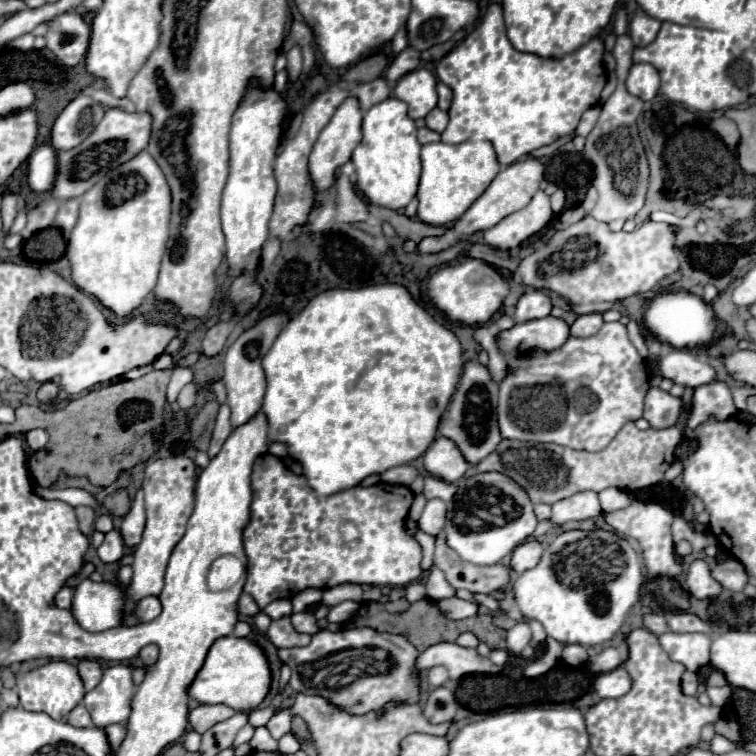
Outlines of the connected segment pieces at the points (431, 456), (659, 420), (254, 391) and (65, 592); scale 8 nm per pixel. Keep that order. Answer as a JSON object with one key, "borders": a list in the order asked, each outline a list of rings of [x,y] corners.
{"borders":[[[[440,436],[430,444],[428,452],[424,454],[424,468],[436,478],[456,482],[472,468],[472,464],[468,464],[468,460],[460,456],[460,448],[456,448],[452,440]]],[[[650,388],[644,400],[644,418],[652,428],[674,426],[682,412],[682,400],[670,396],[660,388]]],[[[272,314],[264,320],[260,320],[254,328],[246,330],[226,352],[226,358],[224,358],[224,386],[226,386],[226,392],[228,392],[228,406],[232,410],[232,416],[230,416],[232,428],[238,428],[238,426],[246,424],[248,420],[252,420],[260,412],[260,404],[262,404],[264,388],[266,388],[262,358],[266,356],[268,348],[274,344],[280,328],[282,328],[282,316]]],[[[62,588],[62,590],[54,596],[54,606],[58,606],[58,608],[70,608],[72,594],[74,594],[72,588]]]]}

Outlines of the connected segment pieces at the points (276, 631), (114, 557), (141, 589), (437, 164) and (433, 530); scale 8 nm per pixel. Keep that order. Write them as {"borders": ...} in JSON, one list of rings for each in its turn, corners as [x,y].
{"borders":[[[[290,616],[272,620],[268,628],[268,638],[276,648],[300,648],[300,646],[308,646],[312,640],[310,634],[302,634],[296,632],[296,628],[292,628]]],[[[118,530],[106,534],[102,546],[98,548],[98,556],[102,562],[118,562],[124,556],[124,540]]],[[[170,456],[154,460],[144,472],[144,500],[146,500],[146,528],[142,542],[134,548],[134,576],[128,586],[128,598],[138,602],[146,596],[158,596],[164,588],[164,570],[168,558],[186,532],[186,522],[194,510],[194,486],[196,486],[196,464],[186,456]]],[[[464,142],[464,144],[426,144],[422,146],[422,176],[418,186],[418,218],[424,224],[444,226],[456,222],[488,188],[498,174],[498,160],[492,144]]],[[[438,498],[434,500],[428,500],[426,506],[424,506],[424,512],[420,516],[420,522],[418,526],[430,534],[430,536],[438,536],[442,530],[444,530],[444,524],[446,524],[446,504]]]]}

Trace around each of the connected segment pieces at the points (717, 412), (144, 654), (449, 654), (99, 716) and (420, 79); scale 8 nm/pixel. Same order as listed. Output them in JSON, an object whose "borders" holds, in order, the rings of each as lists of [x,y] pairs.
{"borders":[[[[712,382],[694,390],[692,404],[688,408],[688,428],[696,428],[698,424],[706,422],[708,416],[716,416],[720,420],[736,416],[736,406],[730,396],[730,388],[724,382]]],[[[148,644],[148,646],[144,646],[144,648],[140,650],[138,656],[144,660],[146,666],[152,666],[152,664],[156,662],[156,658],[158,658],[158,646],[156,646],[156,644]]],[[[436,644],[424,650],[416,662],[418,670],[430,670],[434,666],[444,666],[452,680],[460,680],[466,674],[496,674],[500,666],[482,658],[474,648],[462,648],[458,644]]],[[[116,664],[104,670],[102,682],[84,696],[94,726],[106,728],[108,724],[124,724],[130,716],[130,700],[134,696],[132,668]]],[[[418,68],[402,76],[394,88],[394,96],[408,104],[408,116],[418,120],[426,118],[430,110],[436,108],[436,78],[430,70]]]]}

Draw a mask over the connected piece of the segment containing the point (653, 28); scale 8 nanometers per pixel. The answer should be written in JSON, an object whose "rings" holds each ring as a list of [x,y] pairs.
{"rings":[[[642,8],[636,10],[632,22],[630,22],[630,38],[634,46],[646,46],[656,38],[656,32],[660,30],[660,20],[648,16]]]}

